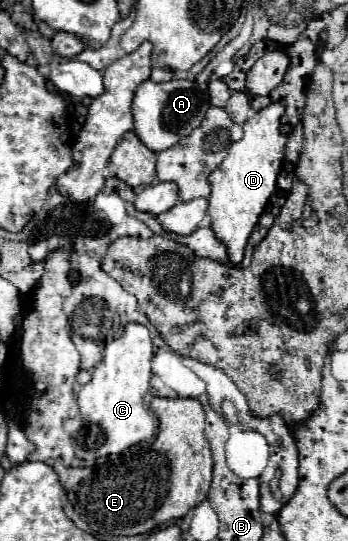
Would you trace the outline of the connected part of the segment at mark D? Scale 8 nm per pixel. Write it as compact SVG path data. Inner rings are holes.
M270 103L250 117L244 127L244 137L236 141L218 169L210 175L212 193L208 215L212 217L212 229L216 237L226 243L232 263L240 263L248 237L266 209L272 193L276 191L276 177L282 169L286 135L280 133L280 117L284 115L282 103Z

